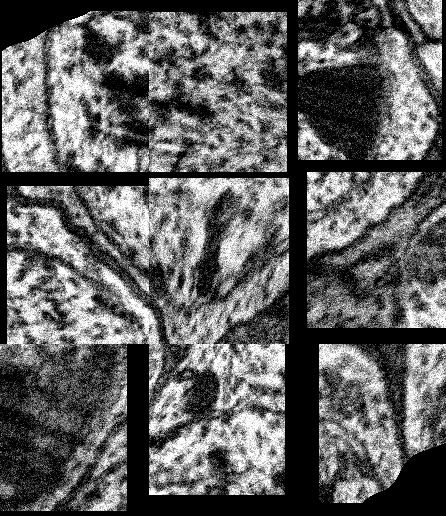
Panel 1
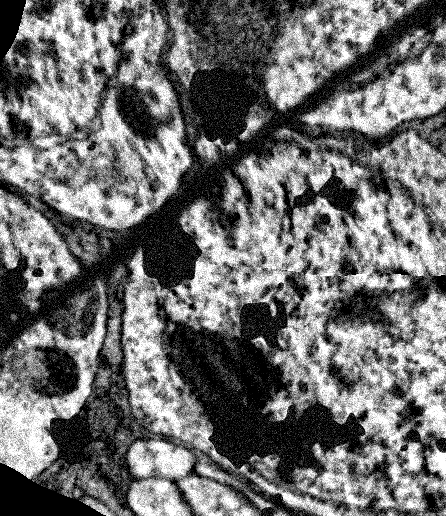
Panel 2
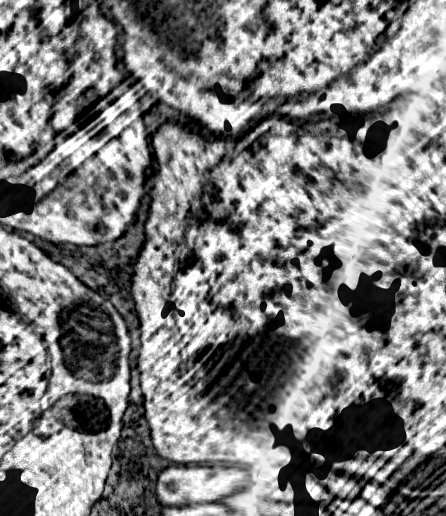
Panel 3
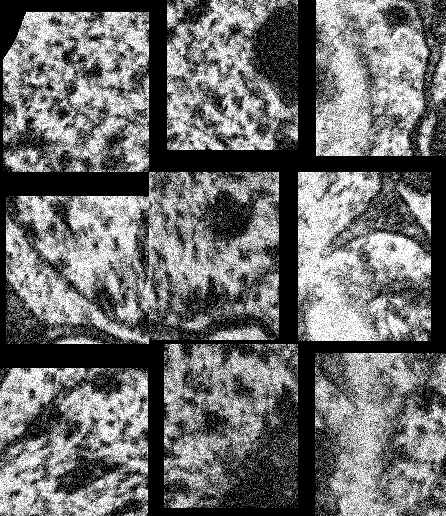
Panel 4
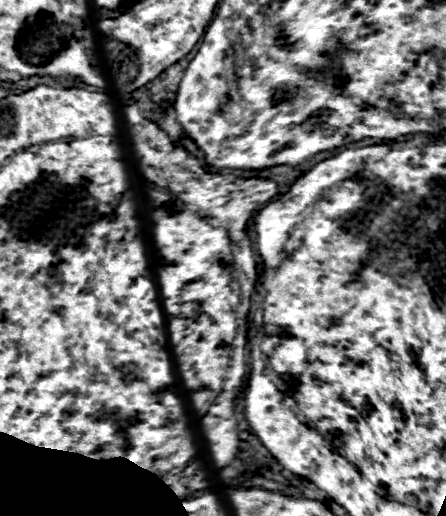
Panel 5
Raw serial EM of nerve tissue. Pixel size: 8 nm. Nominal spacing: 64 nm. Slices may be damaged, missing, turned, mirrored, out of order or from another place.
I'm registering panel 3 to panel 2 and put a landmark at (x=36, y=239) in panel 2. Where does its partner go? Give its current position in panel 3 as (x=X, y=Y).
(x=35, y=272)

